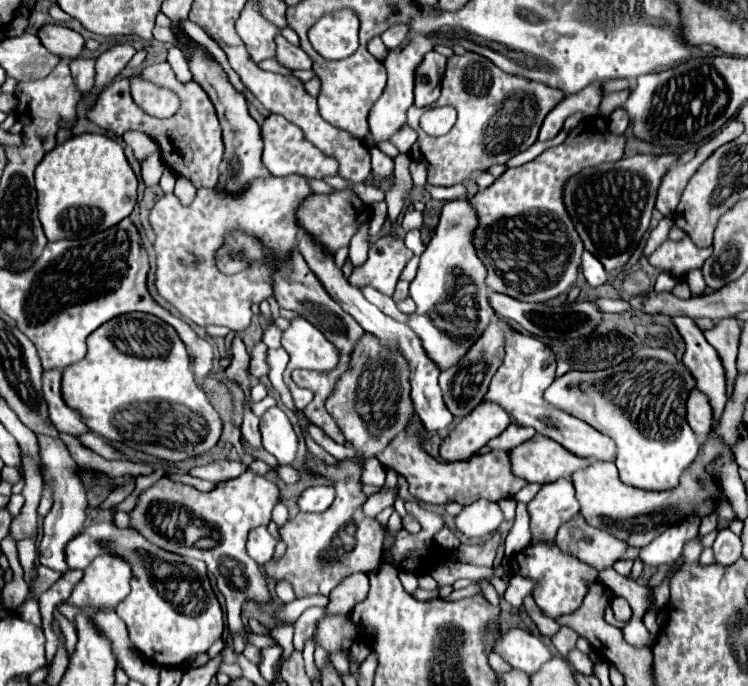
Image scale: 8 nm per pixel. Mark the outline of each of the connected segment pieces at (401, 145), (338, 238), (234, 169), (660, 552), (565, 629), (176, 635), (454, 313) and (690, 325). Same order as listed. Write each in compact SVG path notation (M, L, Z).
M403 128L403 132L399 132L399 134L395 134L393 138L391 138L391 142L399 148L399 152L403 152L403 154L407 154L409 150L411 150L411 146L417 142L417 132L413 130L413 128Z
M335 190L333 194L311 194L307 196L295 212L297 226L303 228L317 244L321 244L329 254L335 254L339 248L349 246L351 238L359 232L359 228L369 222L371 210L365 202L351 190Z
M193 50L193 60L189 64L191 68L191 74L193 74L193 80L207 92L207 96L211 98L215 110L217 110L217 116L219 116L219 122L221 122L221 128L223 128L223 142L225 142L225 156L223 156L223 162L221 162L221 180L217 184L219 190L239 190L239 188L247 188L247 184L253 180L253 178L259 178L259 176L269 176L269 172L263 168L261 164L261 150L263 150L263 142L261 142L261 130L259 130L259 124L249 116L249 110L247 110L247 102L243 98L243 94L239 94L231 82L227 80L227 74L221 70L221 66L213 60L213 58L207 58L203 56L201 52Z
M685 520L683 524L669 528L667 532L663 532L663 536L659 536L659 540L653 540L647 548L641 548L641 562L651 568L673 564L683 554L685 544L697 536L697 528L697 520Z
M561 626L561 630L559 630L551 640L553 640L557 652L559 652L563 658L567 658L569 652L575 648L577 638L579 638L579 634L577 634L573 628L569 628L569 626Z
M115 522L91 524L67 544L67 564L73 570L85 570L101 554L119 556L131 566L131 594L115 612L127 624L135 648L149 662L181 666L191 656L207 652L221 638L225 628L221 606L211 590L207 566L201 560L167 552L139 536L133 528L119 528Z
M449 200L441 210L441 220L435 228L435 236L427 244L417 276L411 282L411 298L417 306L413 314L399 312L395 302L381 292L375 292L375 288L361 290L367 300L375 304L383 314L407 324L419 336L423 350L439 370L449 370L451 366L455 366L479 340L479 336L495 316L487 302L487 292L491 292L485 284L487 270L471 248L471 228L475 228L475 210L469 206L469 202Z
M675 316L673 324L685 340L683 364L697 380L697 388L711 396L711 406L715 408L715 422L719 420L719 412L723 412L723 400L727 400L725 388L725 368L717 350L705 340L703 330L687 316Z

